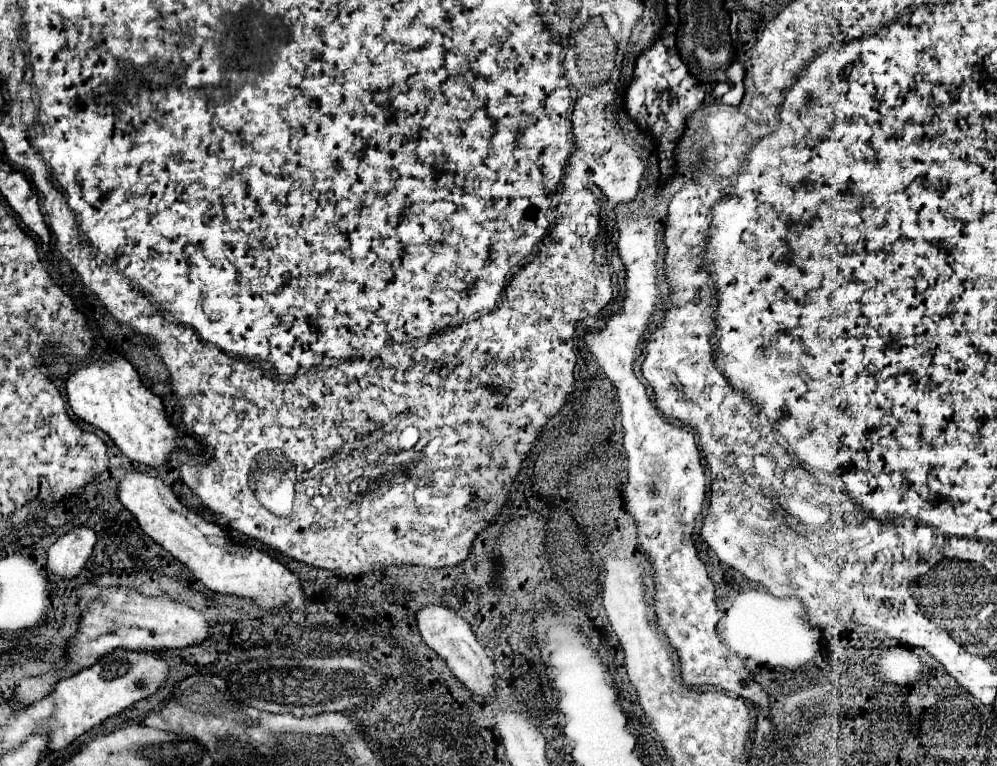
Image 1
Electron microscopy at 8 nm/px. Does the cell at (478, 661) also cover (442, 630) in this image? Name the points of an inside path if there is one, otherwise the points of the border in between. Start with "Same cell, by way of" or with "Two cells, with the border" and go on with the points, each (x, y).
Same cell, by way of (457, 641)

